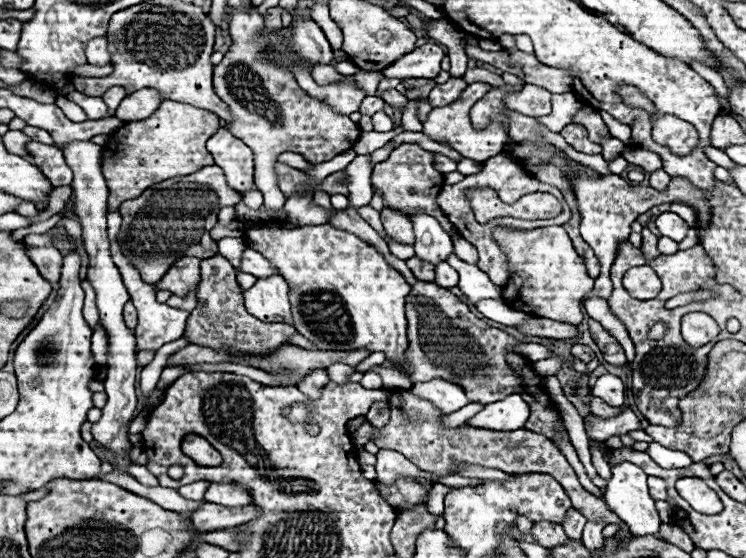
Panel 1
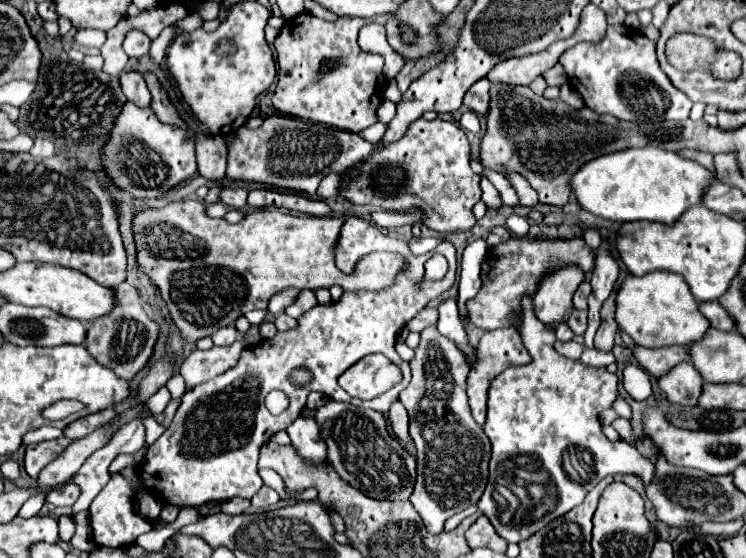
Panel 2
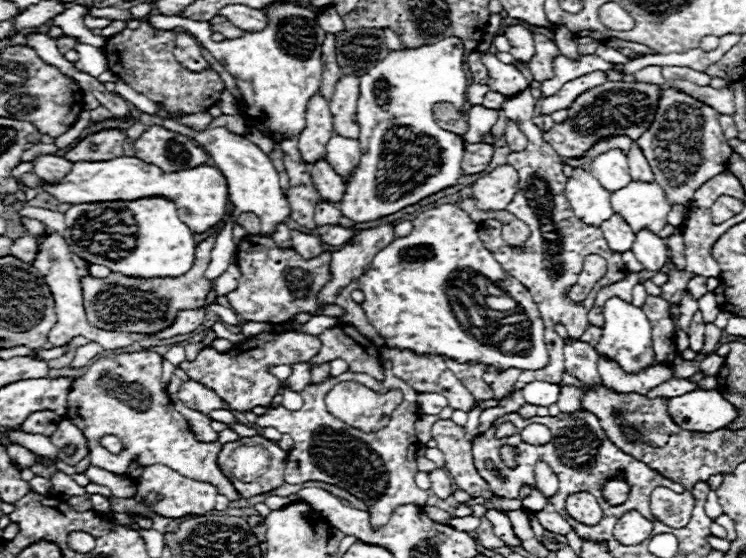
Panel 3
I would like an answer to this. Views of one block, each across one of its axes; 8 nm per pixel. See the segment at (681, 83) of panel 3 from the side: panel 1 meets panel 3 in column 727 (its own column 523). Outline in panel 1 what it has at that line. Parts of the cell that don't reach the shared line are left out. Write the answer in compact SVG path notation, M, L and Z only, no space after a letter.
M526 84L520 92L510 92L506 96L506 106L526 116L546 116L552 112L552 94L544 88Z

